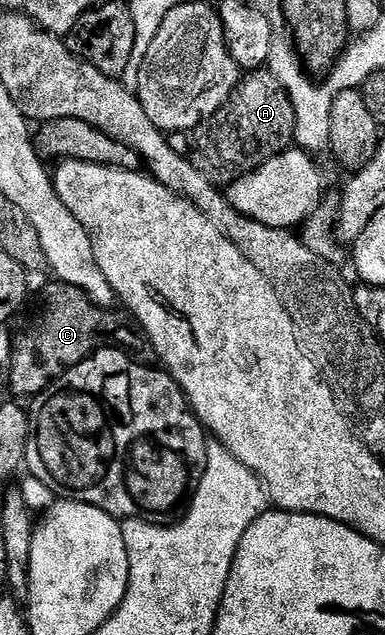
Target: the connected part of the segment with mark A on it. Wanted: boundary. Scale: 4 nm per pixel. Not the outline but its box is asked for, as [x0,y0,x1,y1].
[189,69,294,185]

